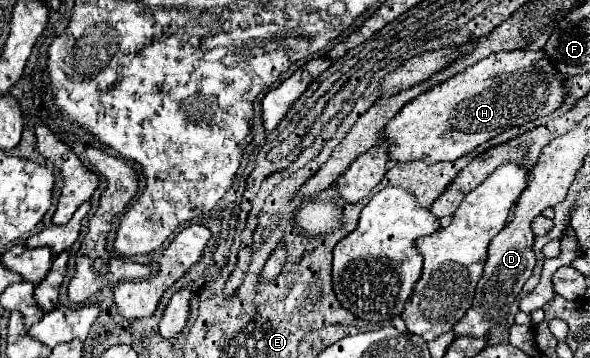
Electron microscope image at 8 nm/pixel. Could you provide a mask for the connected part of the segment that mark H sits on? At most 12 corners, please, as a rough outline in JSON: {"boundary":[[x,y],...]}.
{"boundary":[[496,52],[404,104],[390,162],[454,162],[556,110],[544,52]]}

